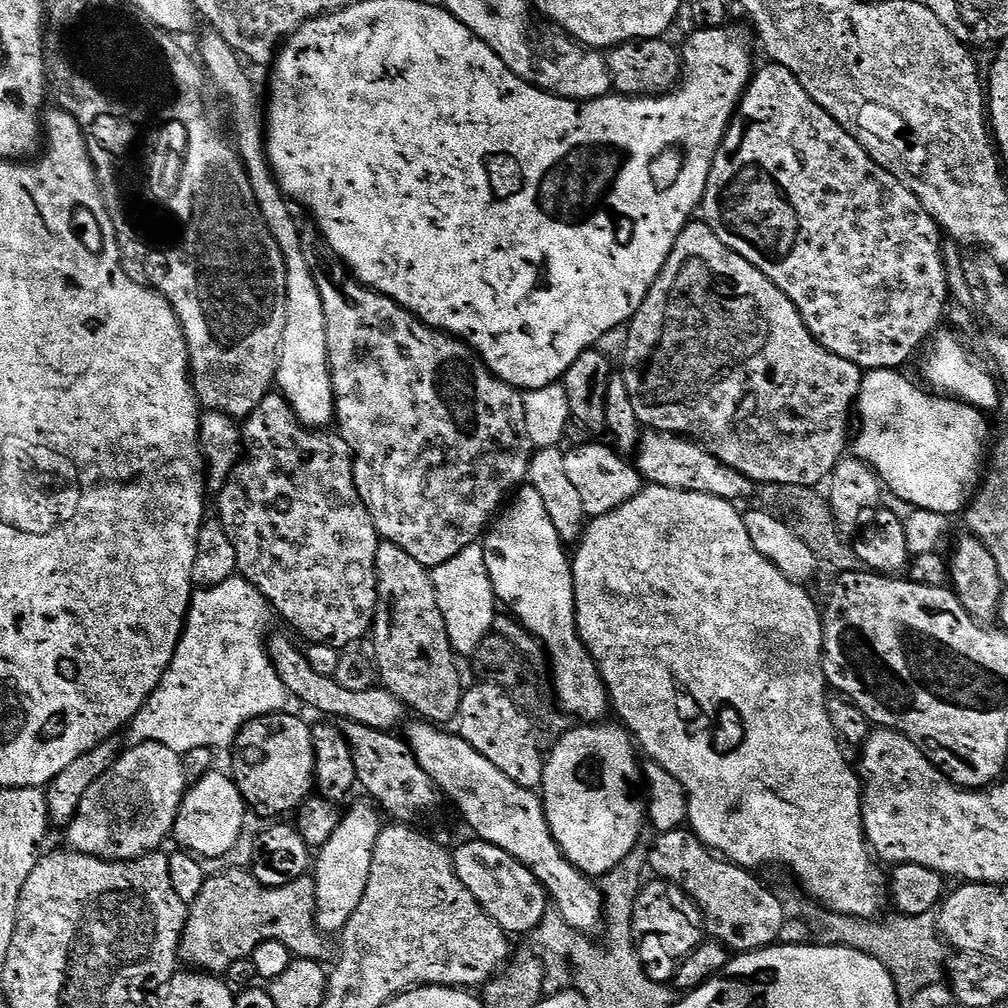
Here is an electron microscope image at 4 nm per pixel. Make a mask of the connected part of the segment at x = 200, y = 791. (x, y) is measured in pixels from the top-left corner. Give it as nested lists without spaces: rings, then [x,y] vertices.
[[[213,770],[185,791],[172,836],[180,843],[177,845],[183,851],[190,852],[193,856],[218,858],[232,850],[239,836],[246,832],[244,812],[246,813],[244,799],[231,775],[224,773],[223,776],[219,770]]]

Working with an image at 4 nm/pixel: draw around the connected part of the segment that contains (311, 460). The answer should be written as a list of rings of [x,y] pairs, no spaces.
[[[273,390],[262,398],[262,402],[258,402],[258,406],[254,406],[249,416],[243,417],[242,456],[243,459],[225,482],[224,489],[218,493],[218,500],[220,500],[218,518],[226,534],[230,534],[230,542],[234,542],[237,573],[250,581],[268,599],[273,613],[279,619],[281,616],[293,628],[291,629],[293,633],[301,632],[306,639],[313,640],[316,644],[337,644],[337,649],[340,650],[355,645],[352,643],[362,639],[363,636],[365,639],[371,633],[372,622],[376,619],[376,603],[378,602],[376,555],[382,541],[356,489],[356,479],[352,473],[352,451],[346,446],[346,442],[335,431],[309,428],[298,419],[288,399],[280,395],[279,391]]]

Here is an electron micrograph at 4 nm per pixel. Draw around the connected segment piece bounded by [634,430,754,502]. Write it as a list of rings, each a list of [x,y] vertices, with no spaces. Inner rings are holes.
[[[645,431],[641,435],[640,446],[634,453],[634,463],[648,484],[710,494],[733,502],[741,502],[740,500],[746,499],[754,491],[751,478],[725,464],[719,456],[705,448],[703,443],[687,436],[674,436],[671,432]]]

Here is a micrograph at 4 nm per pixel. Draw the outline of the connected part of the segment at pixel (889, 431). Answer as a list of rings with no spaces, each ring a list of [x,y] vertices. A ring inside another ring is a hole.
[[[874,368],[865,373],[864,380],[860,384],[860,394],[856,407],[857,417],[860,416],[860,430],[857,438],[856,435],[854,438],[854,448],[856,444],[856,452],[854,452],[855,457],[863,460],[865,464],[872,468],[887,489],[894,491],[894,493],[904,498],[904,500],[908,500],[908,502],[915,506],[915,509],[926,509],[930,510],[932,513],[954,516],[954,513],[958,511],[961,513],[963,511],[963,508],[967,505],[969,499],[975,495],[981,483],[989,447],[990,428],[987,422],[989,419],[980,409],[976,409],[970,404],[964,404],[959,400],[953,400],[949,397],[943,397],[939,394],[932,393],[924,389],[921,385],[918,385],[919,387],[916,386],[910,379],[906,378],[904,374],[905,373],[901,371],[891,368]]]

